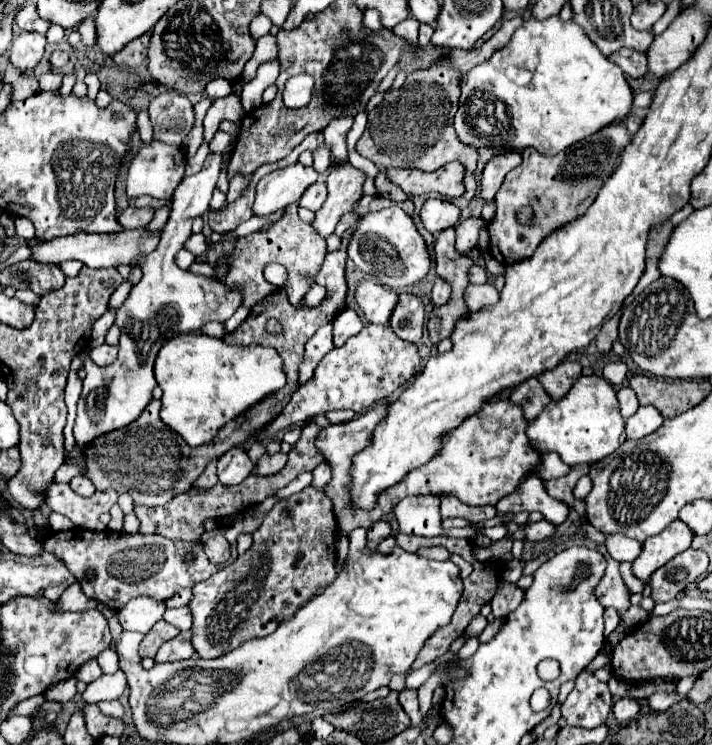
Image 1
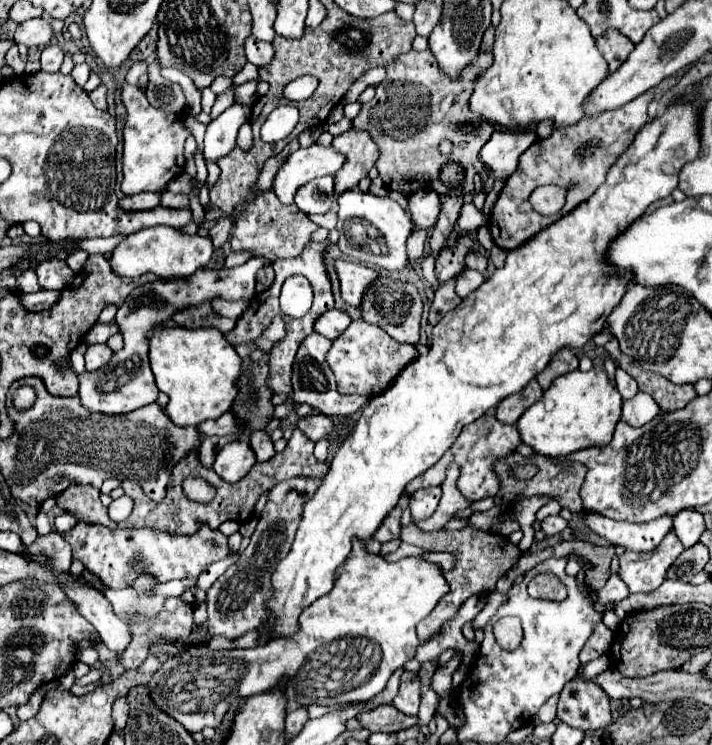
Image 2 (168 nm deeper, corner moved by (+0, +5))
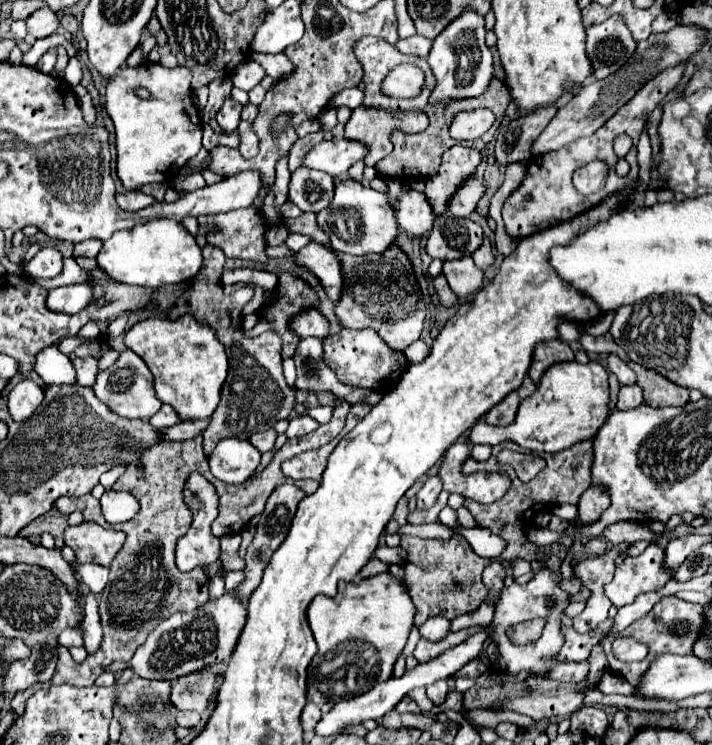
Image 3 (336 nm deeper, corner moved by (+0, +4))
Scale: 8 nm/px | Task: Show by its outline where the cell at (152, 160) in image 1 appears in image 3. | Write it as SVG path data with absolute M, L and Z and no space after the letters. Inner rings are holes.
M153 62L135 68L123 66L107 82L105 112L115 124L117 176L127 190L175 178L179 170L201 150L203 128L191 94L191 72L185 66L165 68ZM137 86L147 88L151 98L137 98Z

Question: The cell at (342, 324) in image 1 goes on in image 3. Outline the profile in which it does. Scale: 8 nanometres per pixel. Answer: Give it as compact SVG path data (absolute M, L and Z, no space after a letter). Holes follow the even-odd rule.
M303 310L295 316L291 316L289 328L299 338L307 338L307 336L325 338L327 332L329 332L329 322L315 310Z

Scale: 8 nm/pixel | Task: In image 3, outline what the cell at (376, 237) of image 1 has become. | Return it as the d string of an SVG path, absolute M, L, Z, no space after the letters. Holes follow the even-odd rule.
M351 178L335 182L335 196L331 204L327 206L327 210L317 212L317 226L331 238L335 250L353 256L383 252L397 238L399 232L399 226L395 222L395 212L391 210L387 196Z

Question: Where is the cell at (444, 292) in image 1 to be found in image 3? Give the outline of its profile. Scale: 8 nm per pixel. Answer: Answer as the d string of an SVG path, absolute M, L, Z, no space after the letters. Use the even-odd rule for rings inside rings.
M445 212L435 218L425 250L431 258L439 258L445 262L471 256L481 246L481 240L483 228L477 222Z

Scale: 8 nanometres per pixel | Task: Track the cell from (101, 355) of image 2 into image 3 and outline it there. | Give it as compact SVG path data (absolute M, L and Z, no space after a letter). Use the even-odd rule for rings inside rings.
M75 358L73 368L77 374L79 386L93 386L97 378L97 358Z

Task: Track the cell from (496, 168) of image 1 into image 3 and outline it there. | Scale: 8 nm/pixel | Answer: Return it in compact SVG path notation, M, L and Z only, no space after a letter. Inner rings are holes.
M545 106L525 116L519 116L511 122L505 122L499 128L499 136L495 144L497 162L511 164L511 162L529 160L531 142L547 128L547 124L555 114L557 114L557 106Z

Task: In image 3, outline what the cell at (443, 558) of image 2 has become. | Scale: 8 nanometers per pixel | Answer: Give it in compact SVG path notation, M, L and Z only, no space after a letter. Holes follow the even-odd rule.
M385 544L375 550L375 556L377 556L381 562L387 562L387 564L397 564L397 562L403 562L403 560L405 560L405 552L403 552L403 550L389 548L389 546L385 546Z

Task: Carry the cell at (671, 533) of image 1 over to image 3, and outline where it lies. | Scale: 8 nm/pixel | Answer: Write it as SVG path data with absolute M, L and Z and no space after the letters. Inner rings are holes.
M653 542L647 546L647 550L639 556L627 556L615 570L615 578L605 586L607 598L613 602L613 606L621 608L625 604L631 604L639 594L661 590L669 582L667 570L663 570L663 550Z

